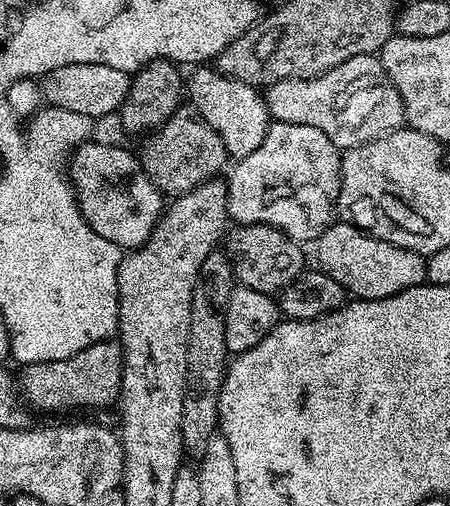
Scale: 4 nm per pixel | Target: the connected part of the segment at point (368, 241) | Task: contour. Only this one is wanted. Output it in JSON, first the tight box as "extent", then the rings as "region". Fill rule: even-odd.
{"extent":[317,222,427,300],"region":[[[335,222],[317,240],[318,267],[329,274],[352,297],[361,300],[380,300],[396,296],[401,290],[424,283],[427,278],[427,261],[424,253],[401,246],[393,246],[381,238],[362,232],[354,224]]]}

